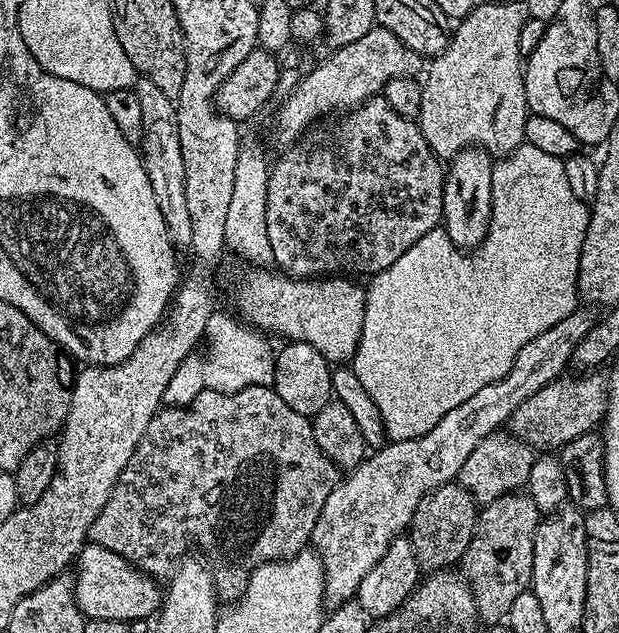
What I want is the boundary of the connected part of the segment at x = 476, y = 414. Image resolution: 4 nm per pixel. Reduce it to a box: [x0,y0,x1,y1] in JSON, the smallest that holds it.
[310,308,593,607]

